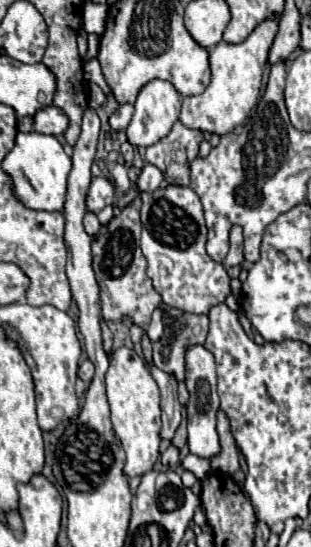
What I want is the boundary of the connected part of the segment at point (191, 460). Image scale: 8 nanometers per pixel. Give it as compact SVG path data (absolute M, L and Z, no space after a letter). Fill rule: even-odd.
M194 454L184 456L182 466L184 466L186 470L190 470L198 480L206 478L206 474L210 472L210 462L208 462L206 458L200 458L200 456L194 456Z

